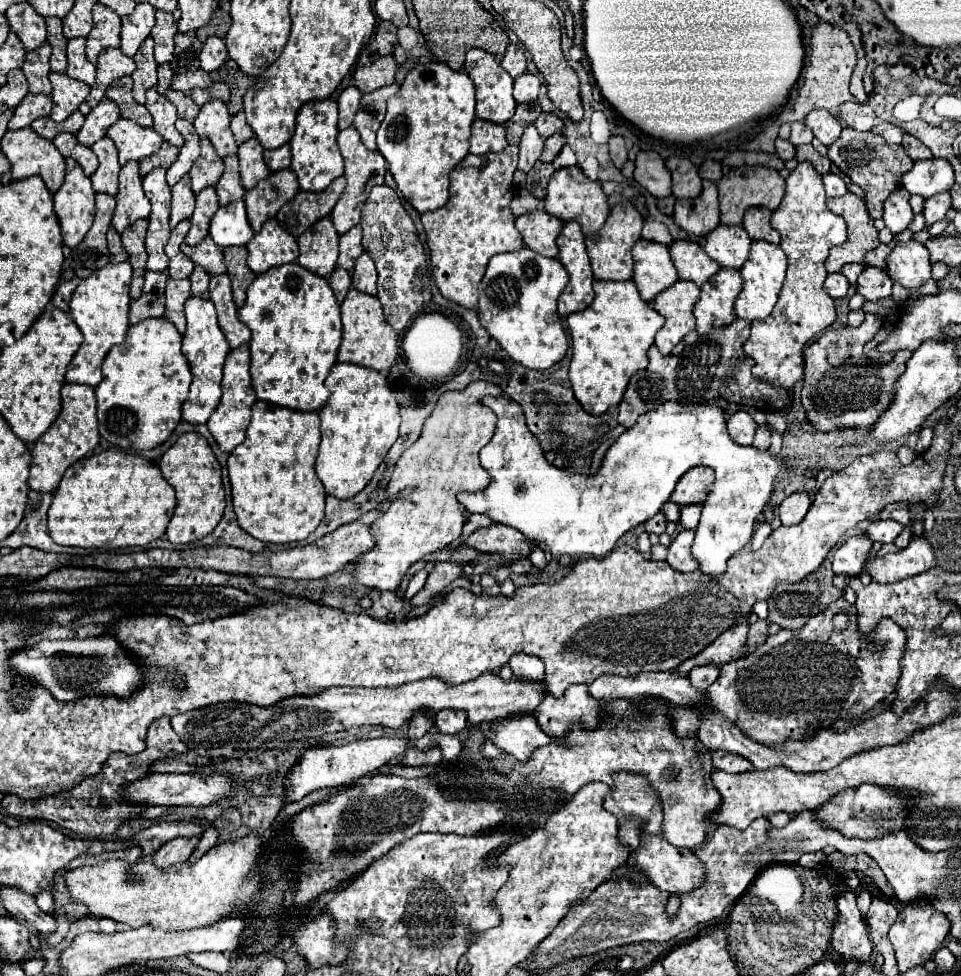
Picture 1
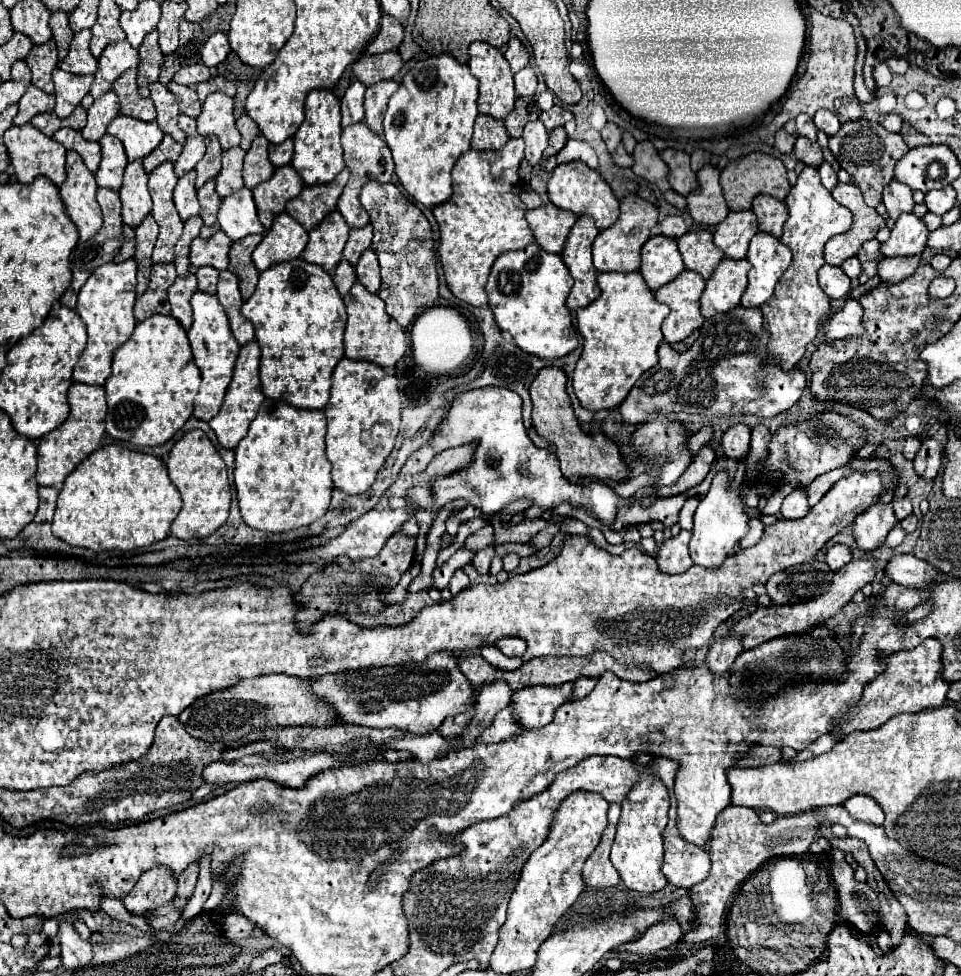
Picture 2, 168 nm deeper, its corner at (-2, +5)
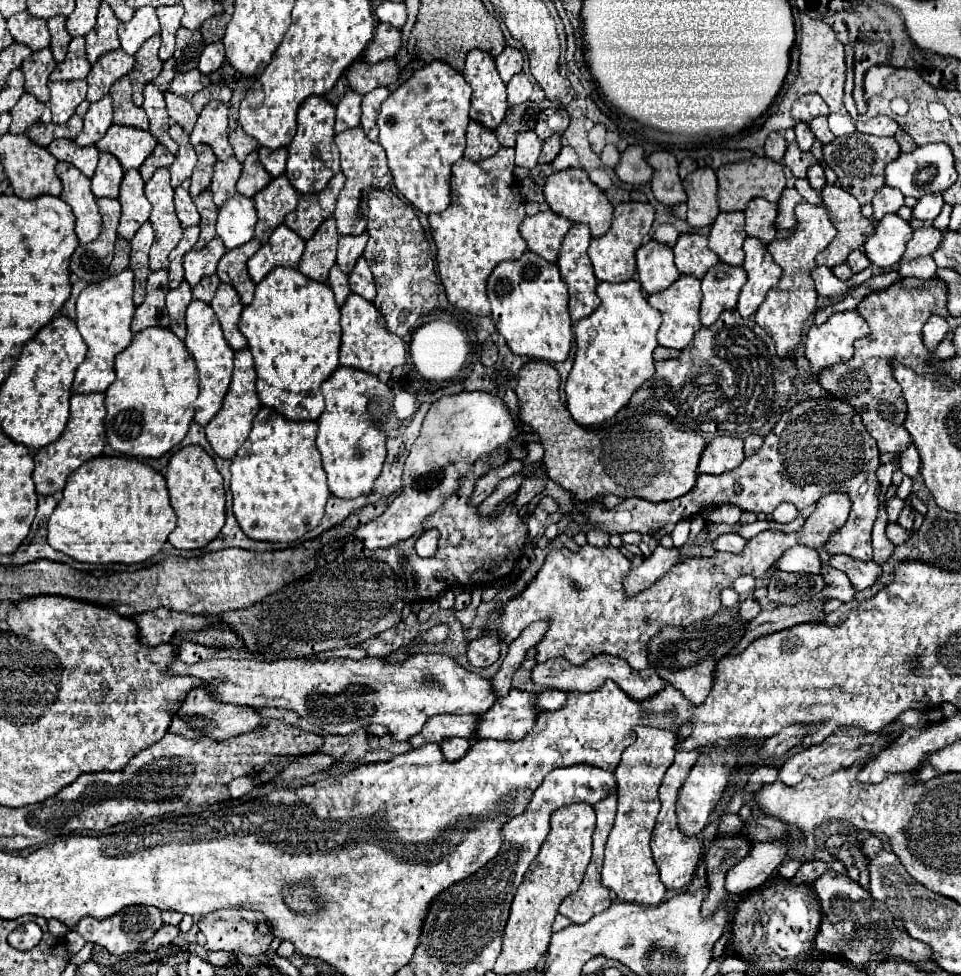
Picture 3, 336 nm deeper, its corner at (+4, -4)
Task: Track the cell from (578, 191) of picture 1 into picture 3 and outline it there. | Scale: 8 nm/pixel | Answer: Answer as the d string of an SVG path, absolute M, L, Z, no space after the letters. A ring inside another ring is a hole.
M569 168L565 172L553 172L543 188L545 200L549 204L549 208L571 220L571 222L583 222L587 226L591 226L591 234L593 238L599 238L603 234L607 234L607 230L611 228L611 218L613 218L613 206L607 200L607 196L603 194L603 190L599 190L587 176L585 170L581 168Z

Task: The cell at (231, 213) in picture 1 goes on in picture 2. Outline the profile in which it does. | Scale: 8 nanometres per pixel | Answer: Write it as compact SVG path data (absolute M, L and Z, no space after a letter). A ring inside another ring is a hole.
M243 187L243 189L235 191L233 195L225 197L221 201L221 209L219 209L217 217L219 217L221 229L233 241L265 231L259 217L257 217L257 207L253 203L253 193L247 187Z

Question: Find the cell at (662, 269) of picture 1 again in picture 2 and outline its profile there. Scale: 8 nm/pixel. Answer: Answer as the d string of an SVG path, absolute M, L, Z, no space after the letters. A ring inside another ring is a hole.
M665 235L651 237L641 249L641 275L651 291L673 281L685 269L677 241Z

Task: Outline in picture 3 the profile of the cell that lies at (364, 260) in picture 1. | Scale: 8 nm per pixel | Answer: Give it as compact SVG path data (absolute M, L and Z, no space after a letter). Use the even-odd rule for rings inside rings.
M359 258L353 272L349 274L349 284L351 284L351 290L357 292L359 296L363 296L365 300L373 300L375 298L375 280L373 280L373 274L369 270L369 264L365 258Z

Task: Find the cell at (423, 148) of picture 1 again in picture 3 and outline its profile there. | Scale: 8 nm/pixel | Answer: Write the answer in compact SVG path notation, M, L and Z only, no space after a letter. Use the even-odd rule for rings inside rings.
M435 60L403 82L381 106L379 144L387 152L393 184L417 210L443 212L449 206L451 166L463 156L471 86L447 62Z

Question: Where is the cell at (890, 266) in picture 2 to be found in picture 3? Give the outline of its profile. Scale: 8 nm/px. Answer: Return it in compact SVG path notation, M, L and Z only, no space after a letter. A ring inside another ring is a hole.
M931 226L931 228L919 228L919 230L915 230L913 238L909 240L909 248L905 250L901 262L913 262L919 256L931 254L937 248L939 242L941 242L941 232L937 228Z

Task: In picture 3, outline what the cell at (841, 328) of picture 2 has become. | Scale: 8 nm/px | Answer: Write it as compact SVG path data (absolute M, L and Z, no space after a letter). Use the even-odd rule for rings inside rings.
M837 312L821 326L811 326L805 340L805 356L811 362L811 380L821 368L847 362L853 356L853 342L867 336L869 326L859 312Z

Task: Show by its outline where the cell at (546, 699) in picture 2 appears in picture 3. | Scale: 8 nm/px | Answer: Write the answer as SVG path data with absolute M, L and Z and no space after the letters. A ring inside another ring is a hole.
M513 688L509 696L495 702L481 714L481 730L477 738L493 740L521 740L533 732L541 708L537 706L537 692L523 692Z

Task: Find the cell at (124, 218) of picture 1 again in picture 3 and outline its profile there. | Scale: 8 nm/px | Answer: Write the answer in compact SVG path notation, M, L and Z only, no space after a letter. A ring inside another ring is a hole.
M127 170L121 182L119 192L121 202L121 224L119 224L119 236L125 240L131 240L135 236L135 230L141 228L149 220L149 200L143 194L143 180L139 170Z

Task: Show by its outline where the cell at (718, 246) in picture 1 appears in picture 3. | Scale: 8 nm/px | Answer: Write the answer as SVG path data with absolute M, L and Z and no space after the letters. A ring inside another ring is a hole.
M721 212L711 226L709 248L719 256L721 262L729 266L743 264L743 240L745 232L745 214L743 212Z

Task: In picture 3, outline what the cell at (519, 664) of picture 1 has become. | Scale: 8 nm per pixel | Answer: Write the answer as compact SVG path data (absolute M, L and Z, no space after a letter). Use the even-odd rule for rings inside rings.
M495 634L479 636L467 646L467 658L473 666L487 668L499 660L499 650L501 650L501 644Z

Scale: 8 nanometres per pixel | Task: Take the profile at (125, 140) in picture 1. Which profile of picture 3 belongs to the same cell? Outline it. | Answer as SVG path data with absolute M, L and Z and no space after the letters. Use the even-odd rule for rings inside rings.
M113 124L107 134L97 142L97 148L101 152L111 152L125 170L139 168L155 146L157 140L147 130L143 132L139 128L127 128L117 124Z

